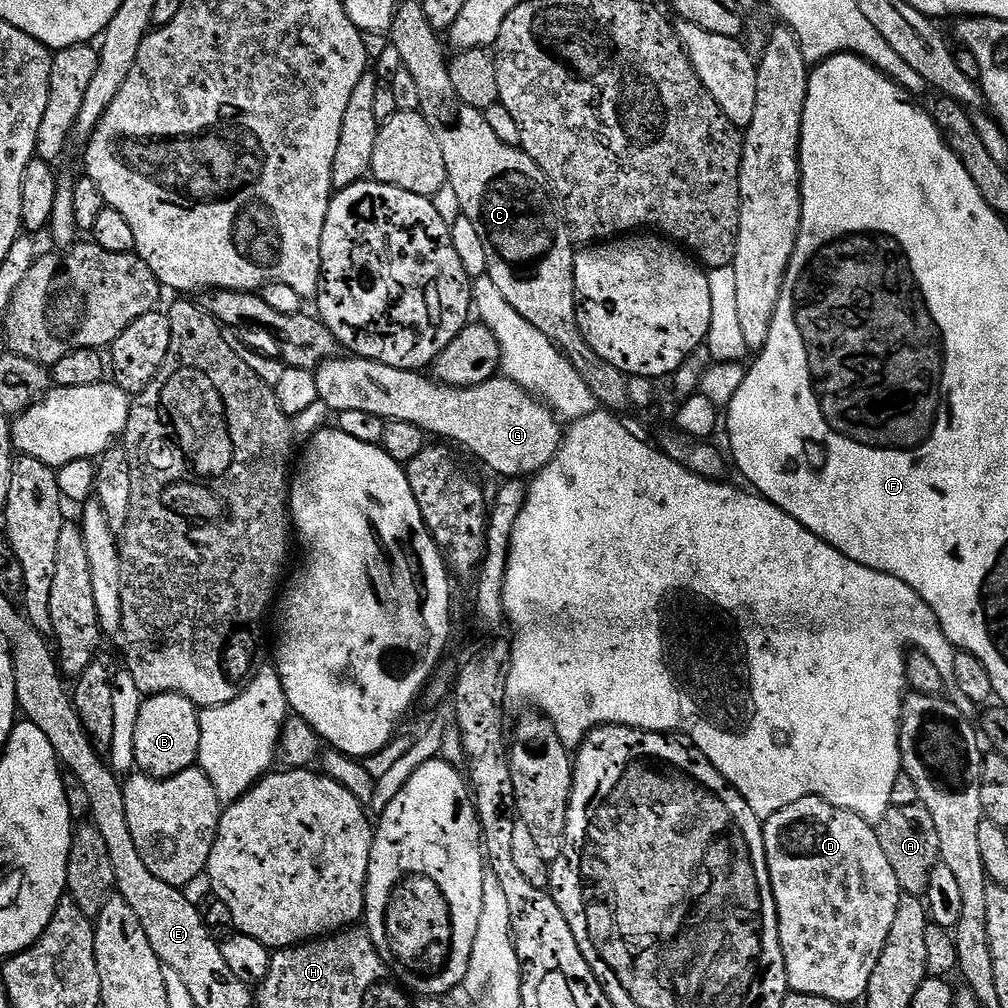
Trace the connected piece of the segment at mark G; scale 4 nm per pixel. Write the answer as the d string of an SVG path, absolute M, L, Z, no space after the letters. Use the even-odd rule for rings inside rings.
M359 358L340 359L328 360L314 372L319 403L333 408L333 413L362 410L378 414L386 422L414 422L429 437L461 444L501 478L531 478L558 454L562 424L556 413L510 379L493 378L478 386L451 388L420 370L411 372Z

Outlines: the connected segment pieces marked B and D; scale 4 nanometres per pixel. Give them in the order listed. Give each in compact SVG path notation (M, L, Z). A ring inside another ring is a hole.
M177 692L149 696L132 724L132 756L141 773L165 780L199 761L200 712L196 703Z
M807 796L806 798L798 798L798 802L790 802L790 806L778 810L778 814L774 814L769 820L763 821L763 826L768 877L776 903L778 934L782 946L782 958L786 962L789 989L818 998L830 998L837 1006L852 1004L855 1000L863 1001L868 995L870 974L874 974L874 966L878 966L878 958L882 954L882 946L886 946L890 926L894 926L894 914L898 911L898 902L902 895L898 886L898 878L894 878L894 869L890 867L886 853L882 851L882 842L878 842L875 827L858 814L854 814L850 810L842 810L817 796Z

